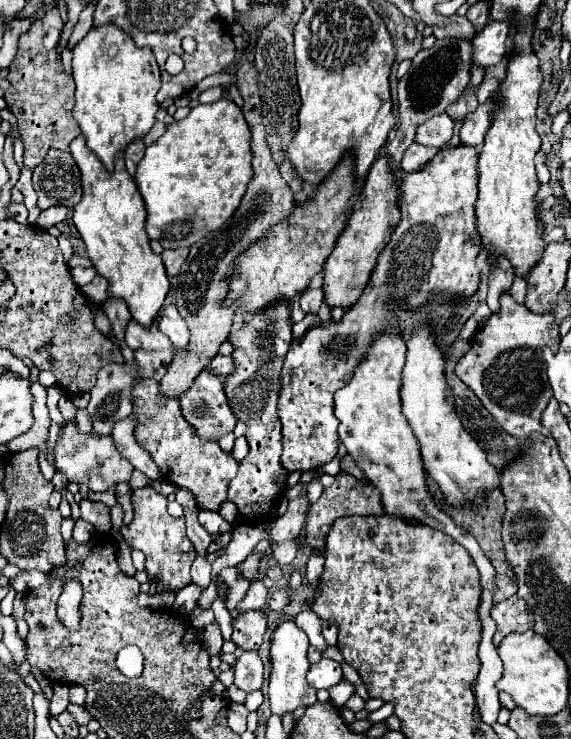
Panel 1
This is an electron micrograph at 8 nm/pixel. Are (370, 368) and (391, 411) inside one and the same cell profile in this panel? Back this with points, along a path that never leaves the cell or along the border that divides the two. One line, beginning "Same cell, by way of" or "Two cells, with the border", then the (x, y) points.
Same cell, by way of (384, 391)

